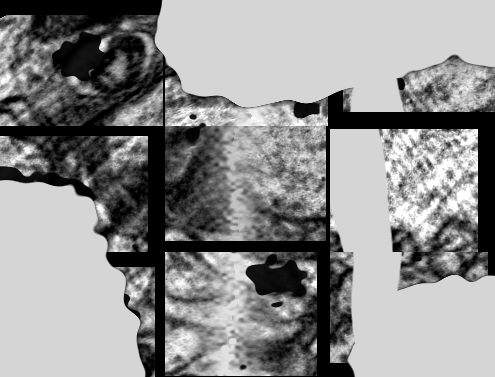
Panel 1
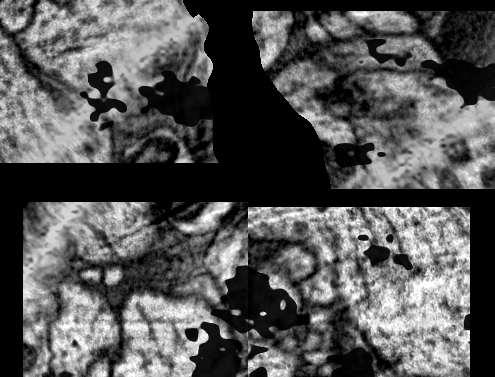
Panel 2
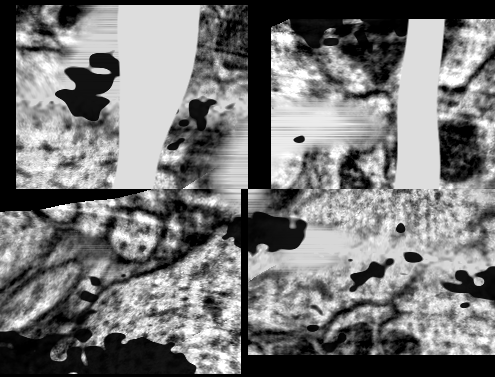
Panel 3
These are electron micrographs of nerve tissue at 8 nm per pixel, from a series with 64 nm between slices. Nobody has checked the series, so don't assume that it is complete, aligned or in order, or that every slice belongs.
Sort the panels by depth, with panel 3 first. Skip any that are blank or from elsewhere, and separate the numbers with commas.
3, 2, 1

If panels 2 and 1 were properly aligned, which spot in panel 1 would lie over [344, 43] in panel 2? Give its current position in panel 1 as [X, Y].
[280, 318]

